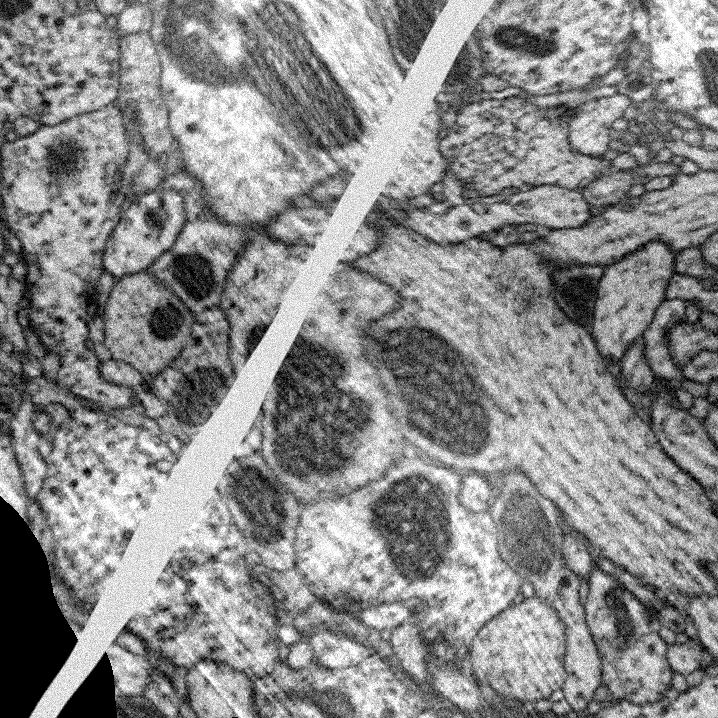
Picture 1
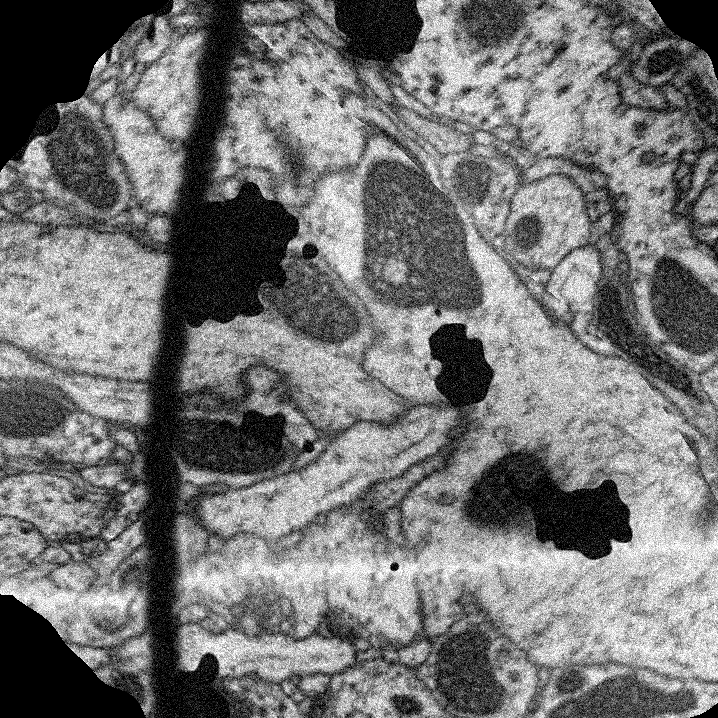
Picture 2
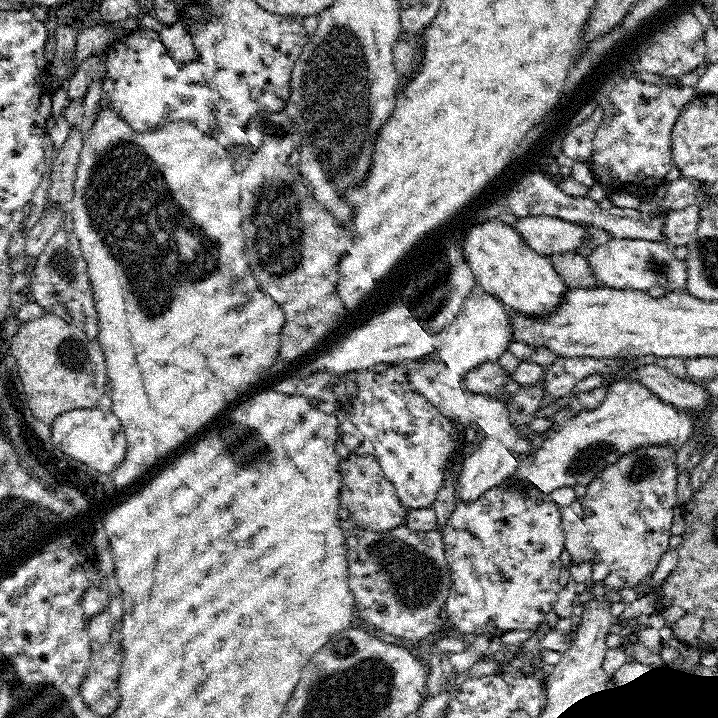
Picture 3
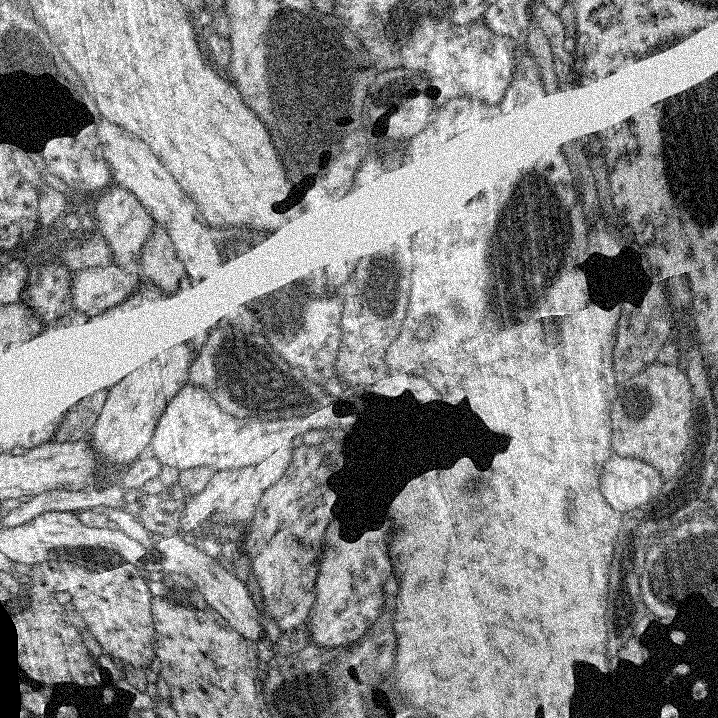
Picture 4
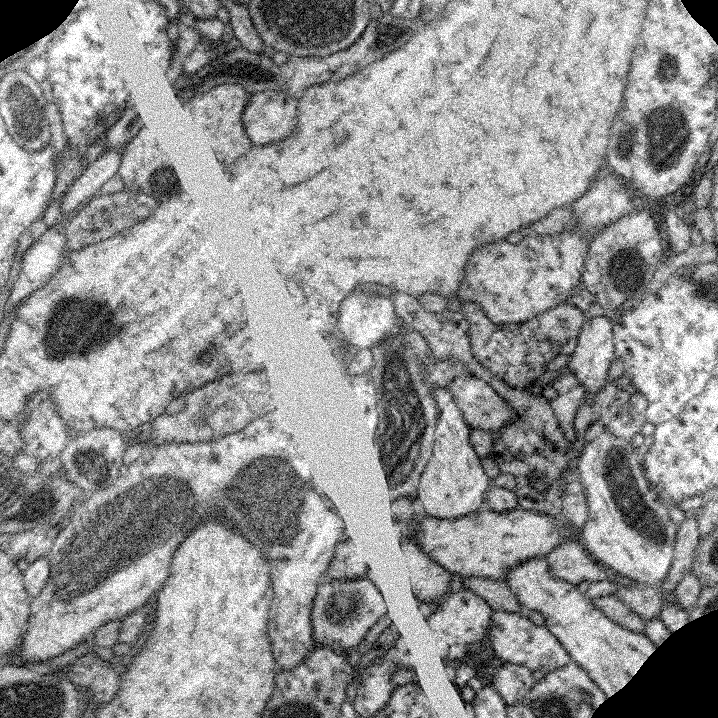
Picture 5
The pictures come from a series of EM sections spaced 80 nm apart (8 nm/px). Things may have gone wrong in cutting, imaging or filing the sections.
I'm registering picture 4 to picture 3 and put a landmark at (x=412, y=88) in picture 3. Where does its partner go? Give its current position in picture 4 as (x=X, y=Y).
(x=220, y=73)

